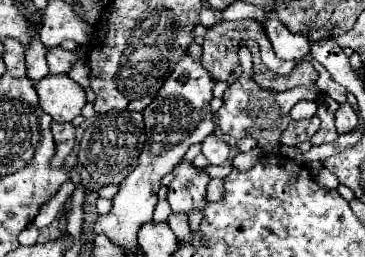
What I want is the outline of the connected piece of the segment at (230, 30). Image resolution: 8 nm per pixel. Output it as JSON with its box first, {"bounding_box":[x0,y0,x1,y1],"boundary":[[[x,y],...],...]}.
{"bounding_box":[202,19,296,83],"boundary":[[[244,19],[244,21],[220,21],[220,23],[216,23],[216,25],[212,25],[208,29],[208,33],[204,37],[204,45],[202,45],[202,49],[204,49],[202,63],[204,63],[204,67],[208,67],[210,75],[214,75],[216,81],[232,83],[232,81],[236,81],[240,77],[240,63],[238,60],[238,43],[240,43],[240,39],[254,39],[254,41],[258,41],[260,51],[262,51],[262,61],[274,73],[284,75],[284,73],[294,69],[294,65],[296,65],[294,61],[280,61],[280,59],[276,59],[276,55],[272,51],[272,43],[268,41],[268,37],[264,33],[264,27],[260,23],[256,23],[252,19]]]}

